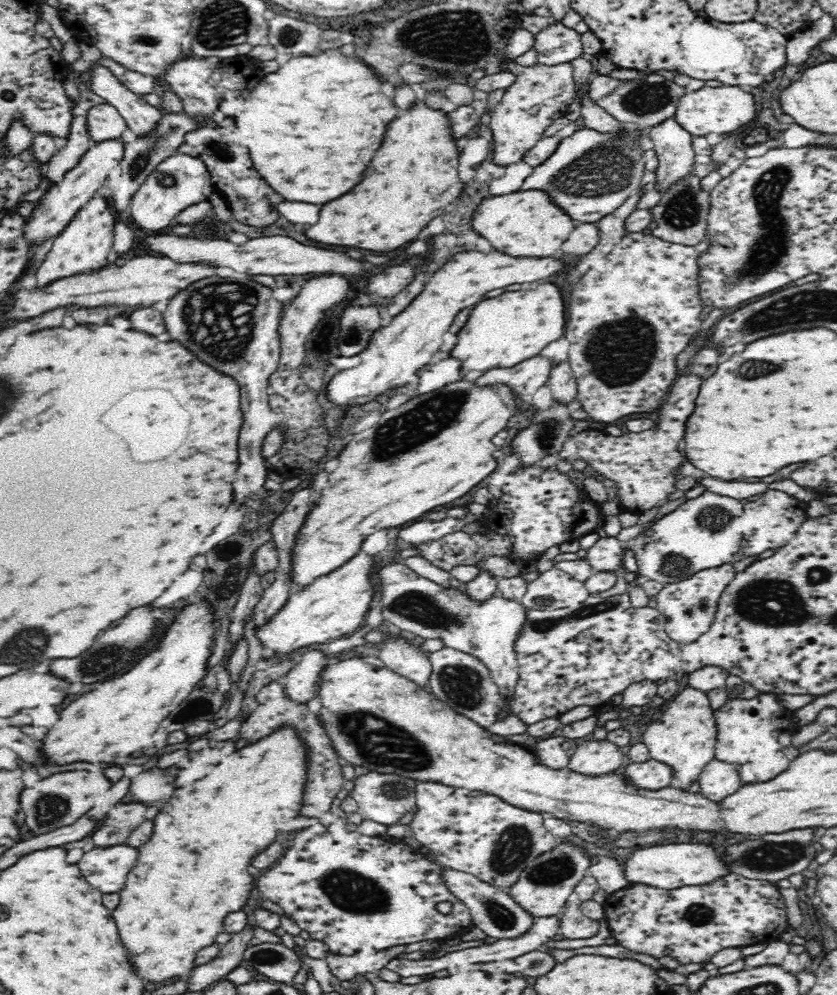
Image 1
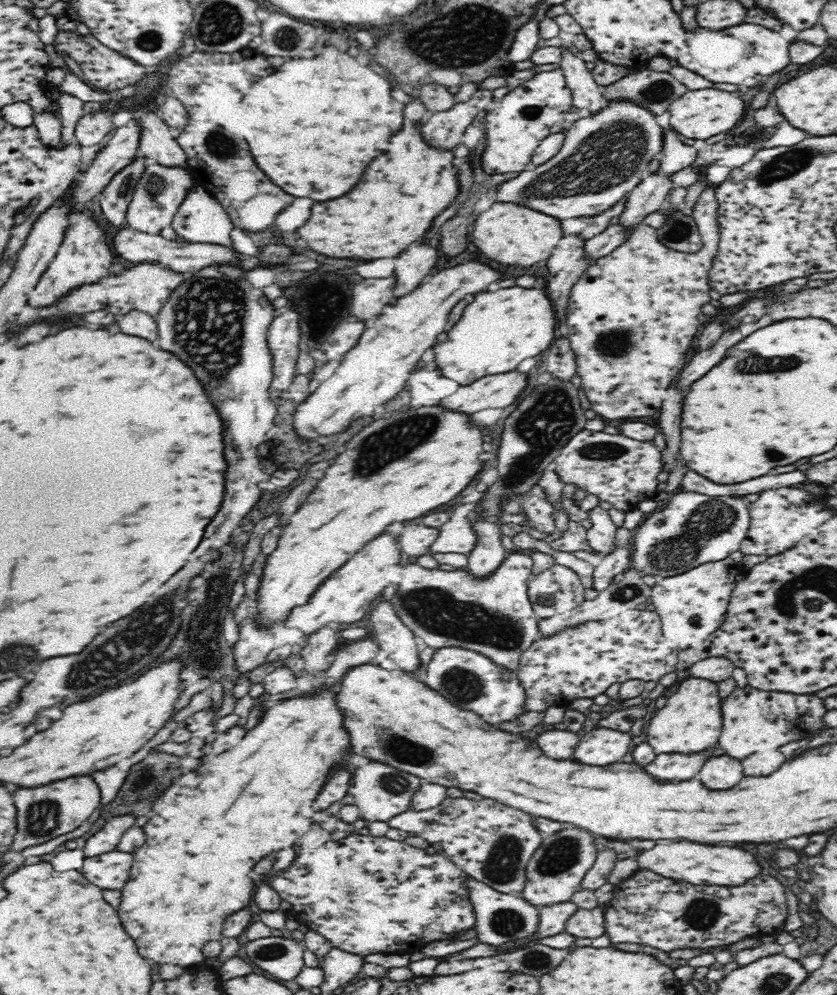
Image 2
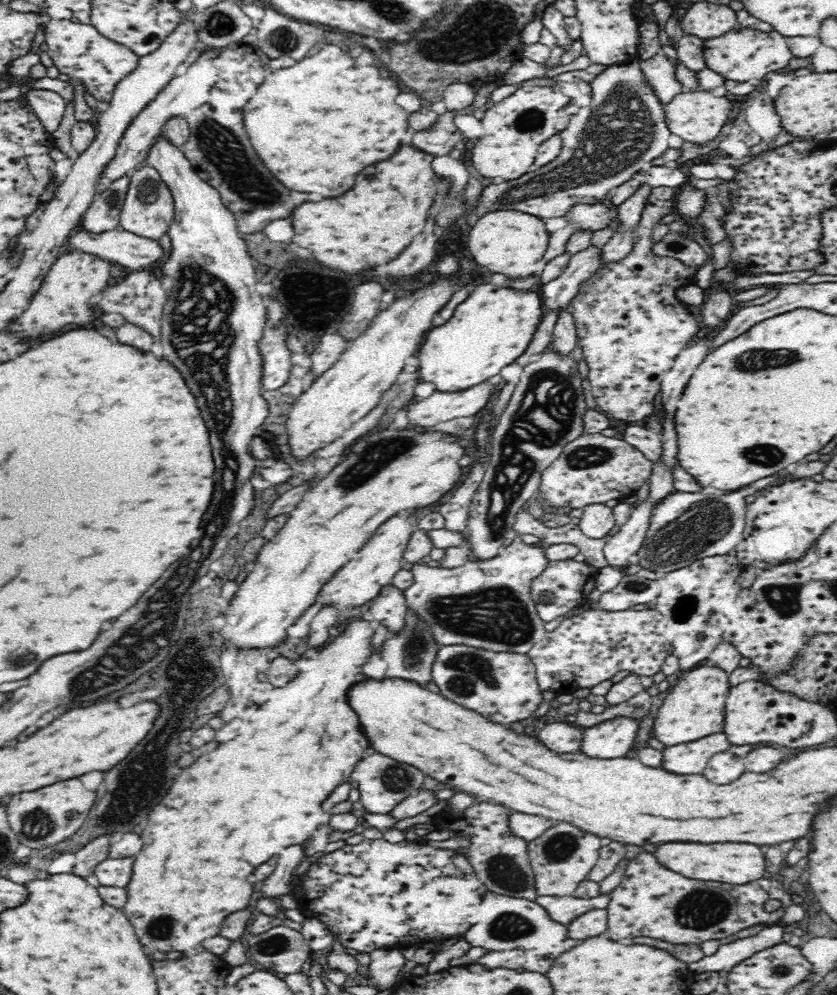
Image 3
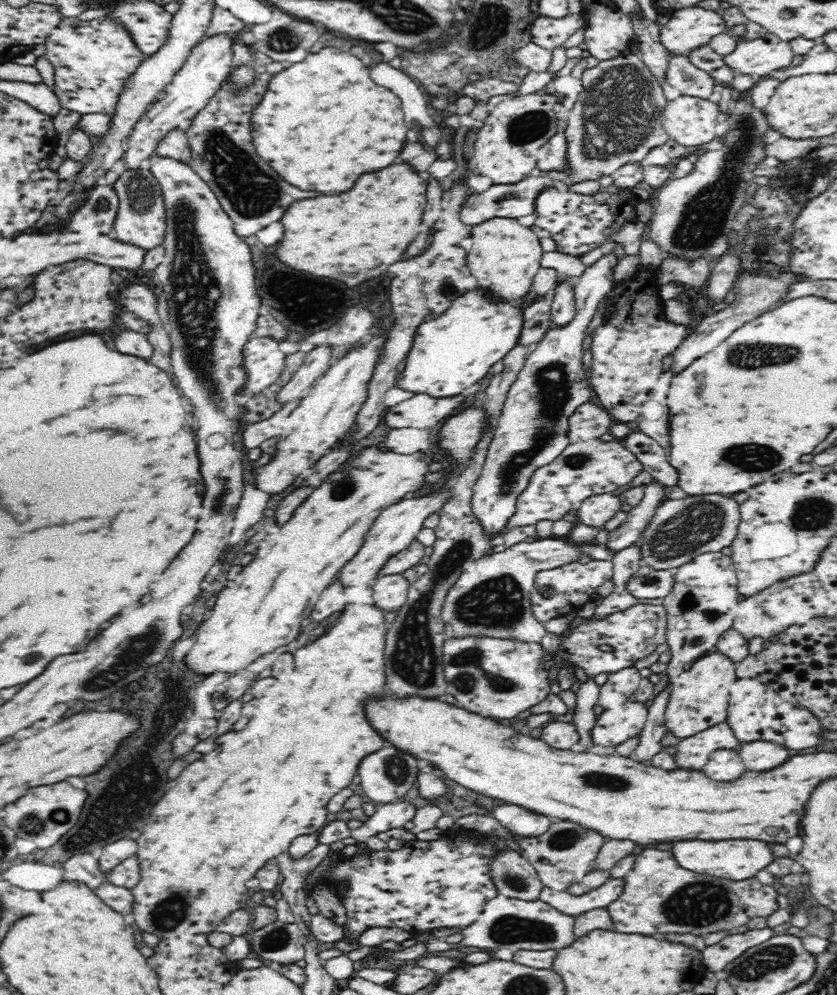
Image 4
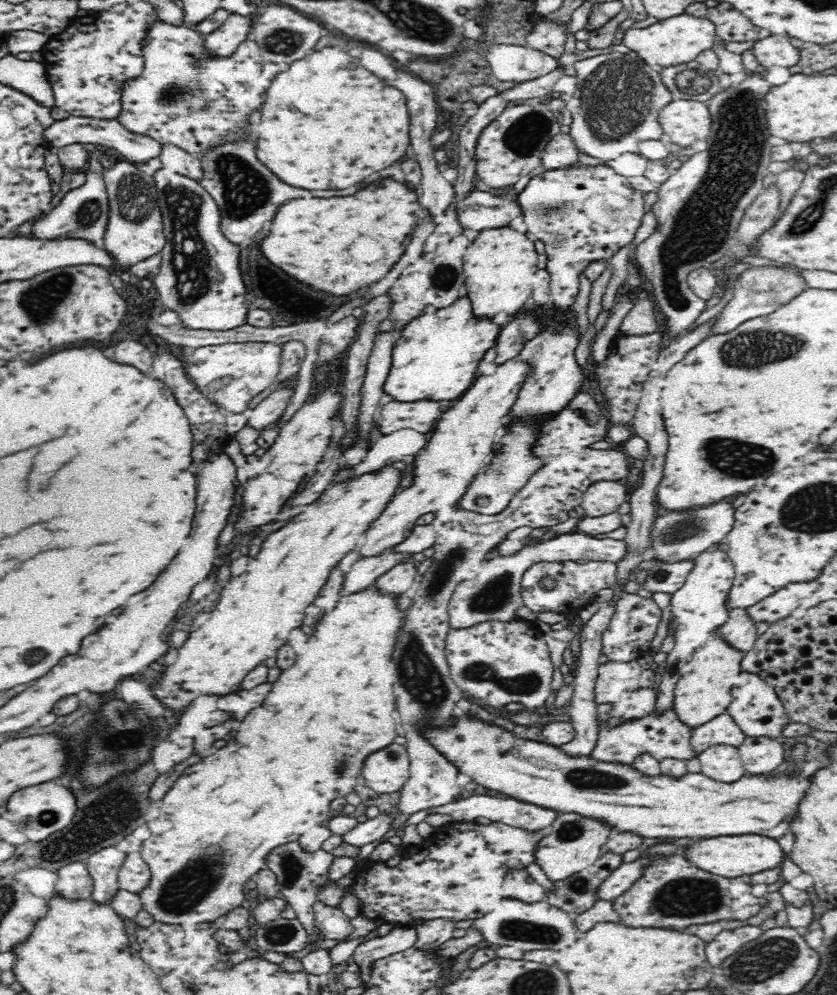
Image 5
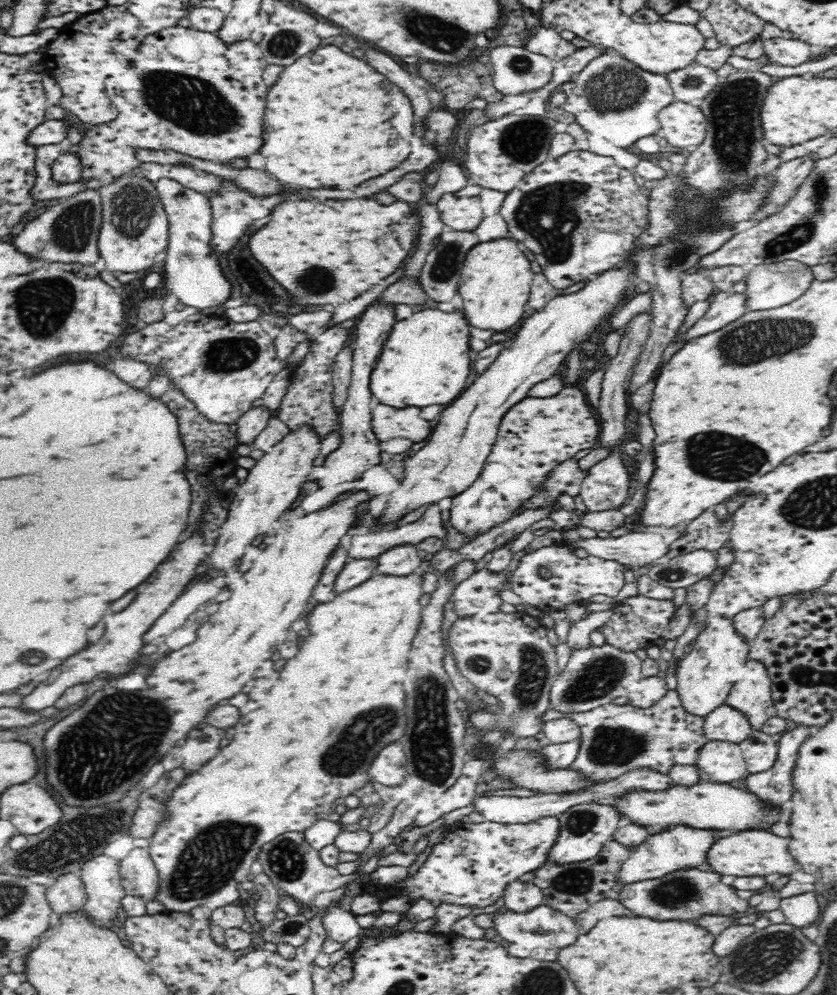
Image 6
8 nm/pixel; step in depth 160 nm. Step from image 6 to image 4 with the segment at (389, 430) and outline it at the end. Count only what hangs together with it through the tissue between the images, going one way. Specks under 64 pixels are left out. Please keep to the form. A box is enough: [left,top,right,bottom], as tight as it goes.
[383,394,464,429]

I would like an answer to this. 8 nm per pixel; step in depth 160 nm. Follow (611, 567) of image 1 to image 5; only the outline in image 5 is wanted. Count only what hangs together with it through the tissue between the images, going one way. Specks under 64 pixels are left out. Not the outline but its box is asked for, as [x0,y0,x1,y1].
[579,480,628,516]

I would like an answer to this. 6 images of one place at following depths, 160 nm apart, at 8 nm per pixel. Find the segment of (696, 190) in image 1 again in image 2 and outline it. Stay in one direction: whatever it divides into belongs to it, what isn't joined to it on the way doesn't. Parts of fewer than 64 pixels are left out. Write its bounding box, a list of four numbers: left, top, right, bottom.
[656,211,703,253]

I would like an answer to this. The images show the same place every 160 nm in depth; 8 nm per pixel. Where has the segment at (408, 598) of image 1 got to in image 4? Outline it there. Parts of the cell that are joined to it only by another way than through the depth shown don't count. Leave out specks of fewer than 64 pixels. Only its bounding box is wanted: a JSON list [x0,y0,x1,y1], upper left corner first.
[442,536,616,642]

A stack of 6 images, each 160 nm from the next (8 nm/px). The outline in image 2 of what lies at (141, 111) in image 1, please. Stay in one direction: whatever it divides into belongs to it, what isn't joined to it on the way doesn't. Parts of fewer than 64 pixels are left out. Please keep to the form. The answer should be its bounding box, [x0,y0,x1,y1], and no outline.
[140,109,187,171]

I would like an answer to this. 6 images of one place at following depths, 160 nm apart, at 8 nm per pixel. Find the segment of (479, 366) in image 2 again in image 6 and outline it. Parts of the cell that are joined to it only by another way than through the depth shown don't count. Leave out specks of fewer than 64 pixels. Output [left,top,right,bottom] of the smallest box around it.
[371,305,470,409]

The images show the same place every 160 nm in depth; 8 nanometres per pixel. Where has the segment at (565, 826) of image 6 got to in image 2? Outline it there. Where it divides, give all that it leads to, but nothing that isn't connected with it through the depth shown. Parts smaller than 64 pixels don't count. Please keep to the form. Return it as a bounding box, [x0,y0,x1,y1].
[520,826,598,906]

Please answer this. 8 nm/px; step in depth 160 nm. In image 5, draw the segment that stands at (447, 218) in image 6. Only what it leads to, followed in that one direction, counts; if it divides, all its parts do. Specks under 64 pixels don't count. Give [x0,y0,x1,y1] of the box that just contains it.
[456,189,520,233]

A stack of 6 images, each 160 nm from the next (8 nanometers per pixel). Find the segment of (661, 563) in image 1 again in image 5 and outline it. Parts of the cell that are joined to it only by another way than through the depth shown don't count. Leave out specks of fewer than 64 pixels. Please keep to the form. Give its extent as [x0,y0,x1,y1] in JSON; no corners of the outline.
[651,500,734,562]

